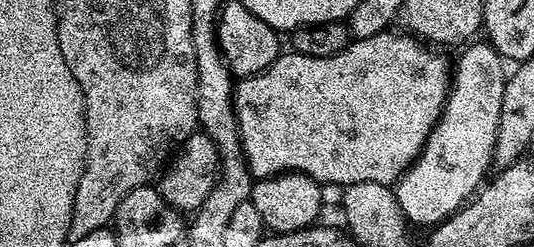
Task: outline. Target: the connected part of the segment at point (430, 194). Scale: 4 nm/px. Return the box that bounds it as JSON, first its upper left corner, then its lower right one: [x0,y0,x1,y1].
[395,40,506,228]

